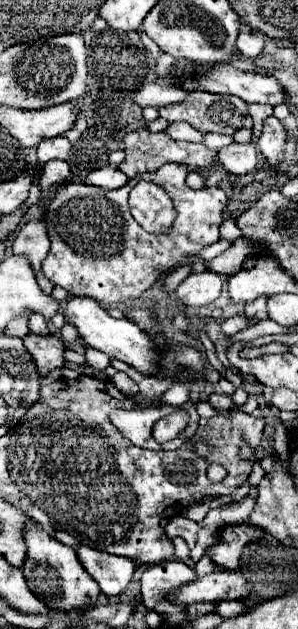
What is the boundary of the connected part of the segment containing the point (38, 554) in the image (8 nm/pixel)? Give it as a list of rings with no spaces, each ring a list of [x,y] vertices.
[[[31,525],[25,531],[27,541],[27,561],[23,565],[23,575],[29,589],[53,611],[73,611],[83,607],[93,607],[101,597],[99,585],[89,577],[89,573],[79,565],[77,553],[73,547],[59,543],[49,537],[41,527]]]

